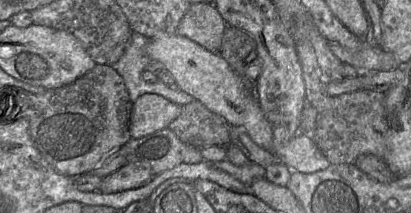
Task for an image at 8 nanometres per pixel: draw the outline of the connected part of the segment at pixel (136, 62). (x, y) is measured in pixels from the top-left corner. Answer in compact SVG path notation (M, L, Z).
M132 32L130 42L121 58L111 66L123 78L132 104L144 94L157 94L180 106L186 105L194 97L182 90L173 90L158 80L148 83L142 79L142 72L151 61L147 54L150 39L139 32Z

